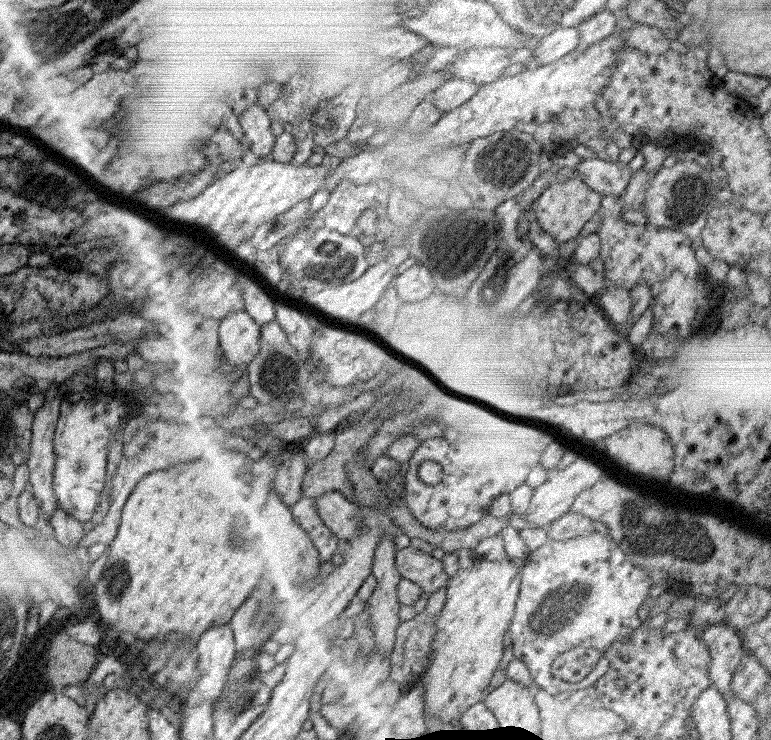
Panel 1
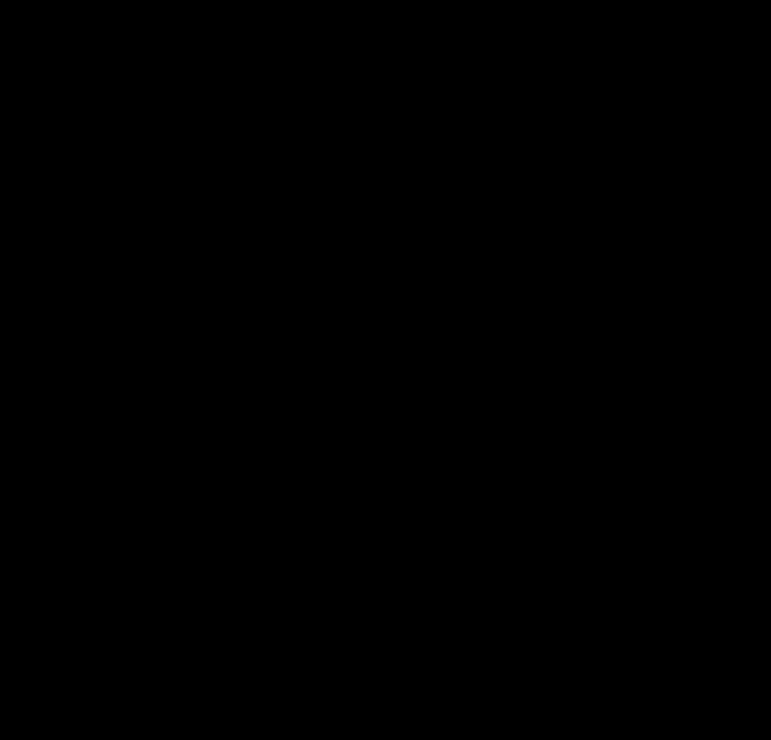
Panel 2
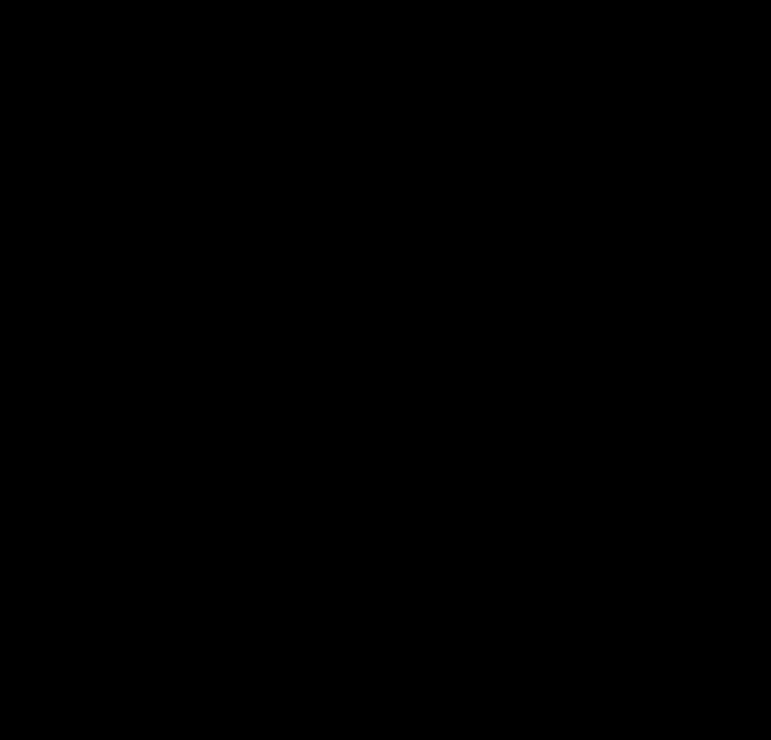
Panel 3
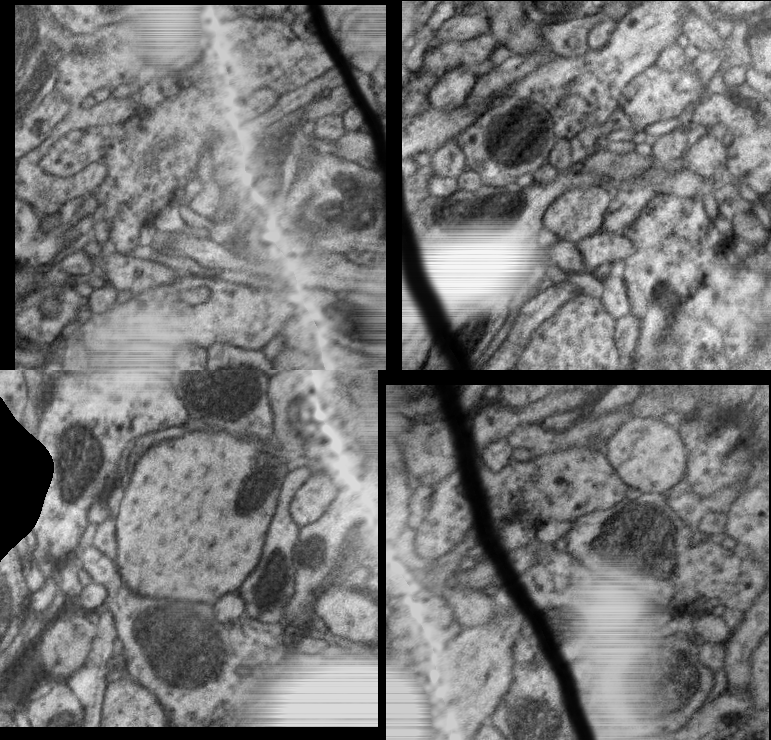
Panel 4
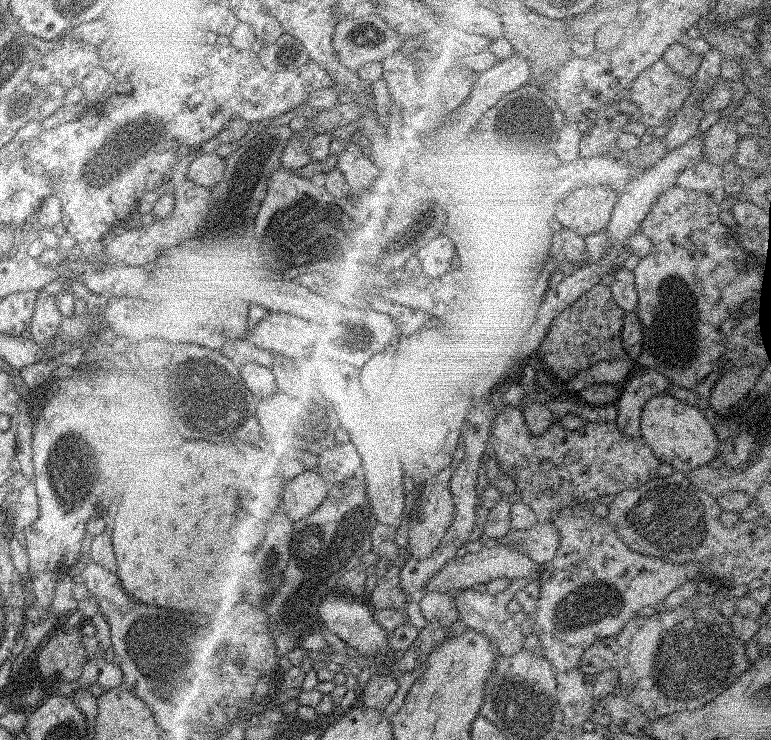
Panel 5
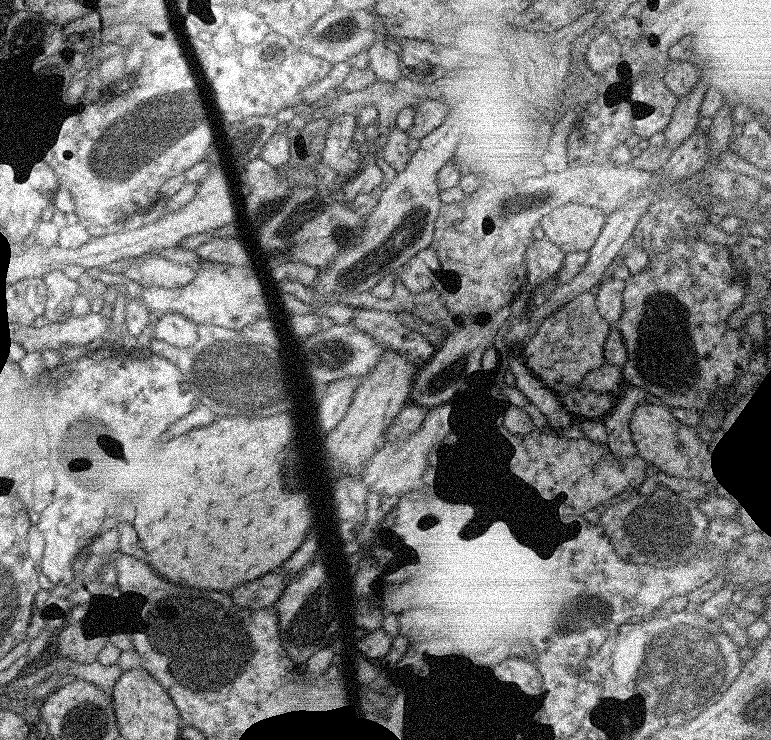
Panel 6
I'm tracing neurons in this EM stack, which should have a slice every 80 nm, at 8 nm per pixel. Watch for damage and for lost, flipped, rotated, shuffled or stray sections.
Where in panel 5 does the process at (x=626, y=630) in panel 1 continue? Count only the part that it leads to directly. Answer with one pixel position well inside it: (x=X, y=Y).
(x=595, y=585)

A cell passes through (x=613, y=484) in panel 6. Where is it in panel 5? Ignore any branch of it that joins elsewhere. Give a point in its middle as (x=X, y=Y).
(x=562, y=468)

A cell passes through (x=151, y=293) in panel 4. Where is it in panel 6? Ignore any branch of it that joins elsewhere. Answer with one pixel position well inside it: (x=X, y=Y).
(x=231, y=296)

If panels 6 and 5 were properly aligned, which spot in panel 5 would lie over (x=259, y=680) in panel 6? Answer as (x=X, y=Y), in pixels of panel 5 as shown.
(x=242, y=674)

